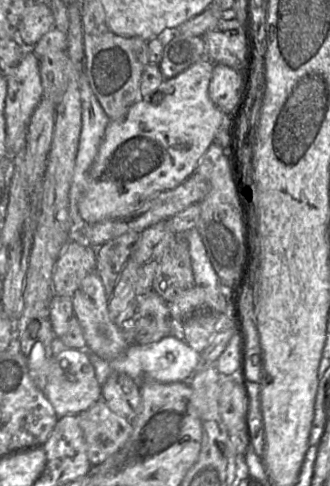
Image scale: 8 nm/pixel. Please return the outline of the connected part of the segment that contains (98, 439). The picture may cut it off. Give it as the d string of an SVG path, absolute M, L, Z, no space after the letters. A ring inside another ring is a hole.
M102 399L76 416L92 465L99 465L116 453L133 433L132 423L112 411Z

